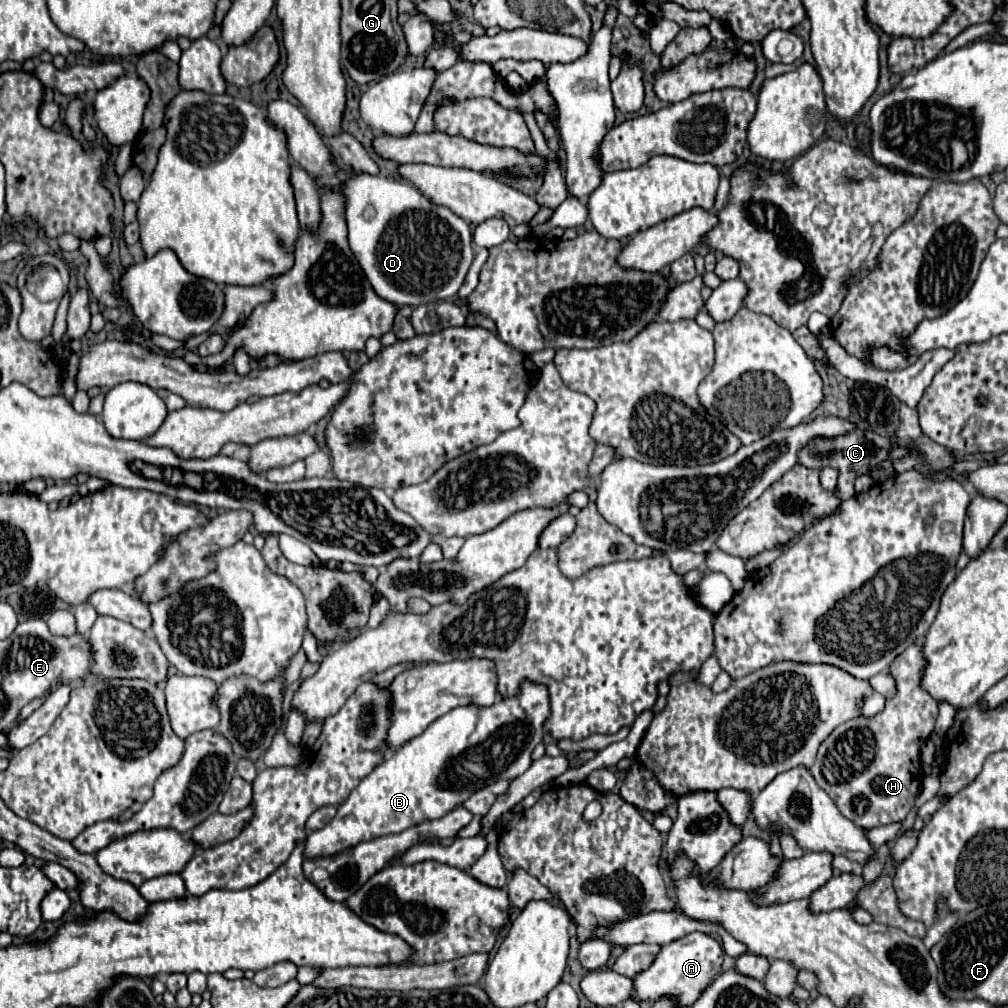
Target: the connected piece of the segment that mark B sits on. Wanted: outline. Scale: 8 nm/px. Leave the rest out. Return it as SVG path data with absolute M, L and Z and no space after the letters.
M524 681L518 695L502 697L490 707L462 705L446 715L438 717L422 735L406 741L402 747L389 748L384 761L360 781L350 797L338 807L336 817L322 829L312 831L306 839L304 857L330 857L360 841L370 841L382 835L402 833L422 821L434 821L460 807L472 793L484 785L492 785L500 779L514 779L532 765L532 751L544 737L544 723L550 717L548 687L534 681Z

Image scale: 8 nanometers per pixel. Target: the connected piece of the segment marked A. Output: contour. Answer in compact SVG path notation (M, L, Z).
M690 933L686 937L680 937L668 945L662 947L656 961L646 969L644 973L638 973L634 977L636 981L636 1001L656 1001L656 997L662 995L674 995L678 999L680 1007L692 1005L696 997L706 989L706 985L716 977L722 965L722 947L720 943L710 937L708 933Z

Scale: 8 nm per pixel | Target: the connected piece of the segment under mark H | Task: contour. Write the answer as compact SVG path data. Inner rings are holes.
M924 637L916 639L890 667L898 683L898 693L886 701L884 711L836 727L822 741L810 769L816 783L834 799L840 813L862 829L904 821L920 793L920 747L934 731L938 715L936 699L920 685L928 665L922 645Z

